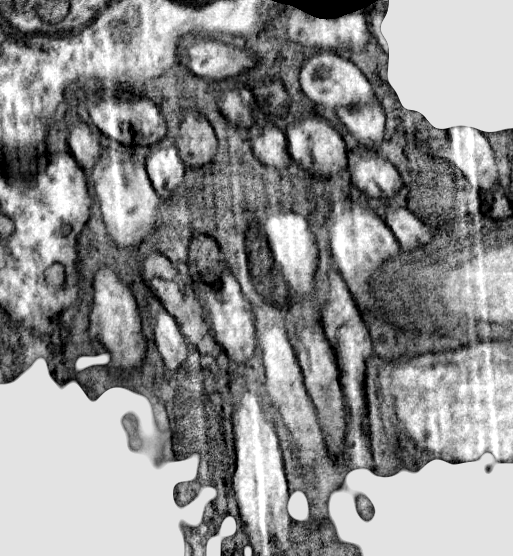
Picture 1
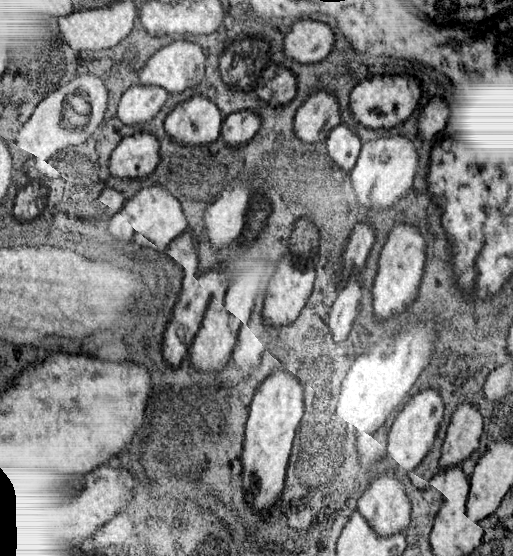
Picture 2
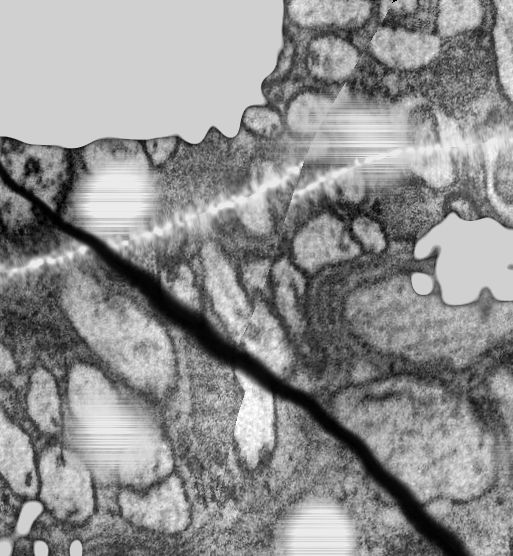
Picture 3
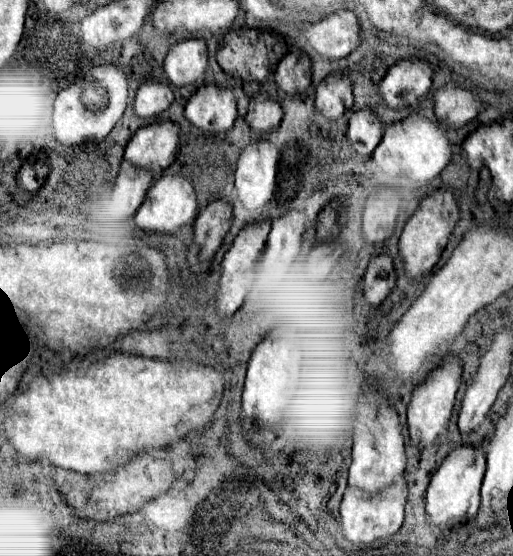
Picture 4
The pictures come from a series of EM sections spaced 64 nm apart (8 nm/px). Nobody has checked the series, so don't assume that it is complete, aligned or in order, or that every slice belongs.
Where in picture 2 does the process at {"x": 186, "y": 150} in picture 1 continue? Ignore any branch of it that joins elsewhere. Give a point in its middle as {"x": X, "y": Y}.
{"x": 315, "y": 119}

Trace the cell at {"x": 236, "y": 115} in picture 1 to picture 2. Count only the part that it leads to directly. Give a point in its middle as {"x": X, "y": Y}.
{"x": 277, "y": 85}

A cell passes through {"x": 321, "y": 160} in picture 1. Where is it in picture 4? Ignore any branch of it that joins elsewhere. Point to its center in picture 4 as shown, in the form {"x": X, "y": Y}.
{"x": 214, "y": 108}

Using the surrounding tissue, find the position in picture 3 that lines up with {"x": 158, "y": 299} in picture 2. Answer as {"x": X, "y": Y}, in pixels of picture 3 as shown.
{"x": 340, "y": 318}

